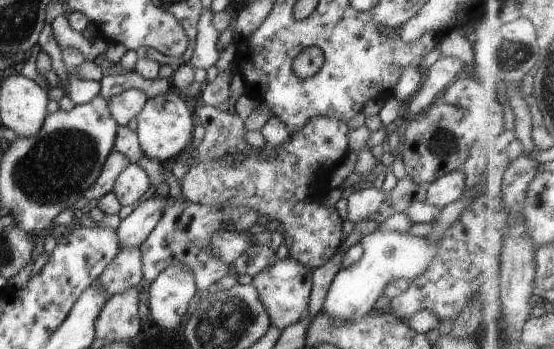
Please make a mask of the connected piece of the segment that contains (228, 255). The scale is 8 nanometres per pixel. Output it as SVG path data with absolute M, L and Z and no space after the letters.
M217 231L210 238L212 246L210 252L220 262L233 264L236 258L240 258L242 252L246 252L250 246L254 246L252 234L245 232Z

